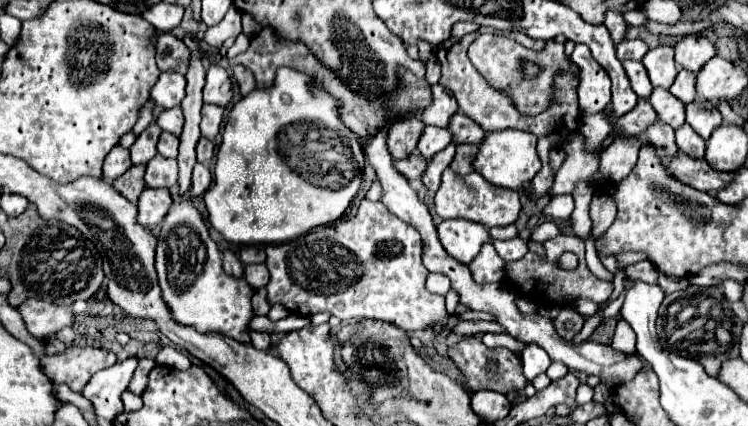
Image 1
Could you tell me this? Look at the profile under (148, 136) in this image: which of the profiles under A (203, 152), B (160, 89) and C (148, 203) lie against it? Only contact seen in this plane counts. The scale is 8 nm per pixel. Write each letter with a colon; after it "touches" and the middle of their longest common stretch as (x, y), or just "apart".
A: apart
B: apart
C: apart

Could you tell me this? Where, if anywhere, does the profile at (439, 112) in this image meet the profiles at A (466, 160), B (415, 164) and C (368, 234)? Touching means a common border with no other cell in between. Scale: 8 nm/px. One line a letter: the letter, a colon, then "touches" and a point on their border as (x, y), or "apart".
A: apart
B: apart
C: apart

